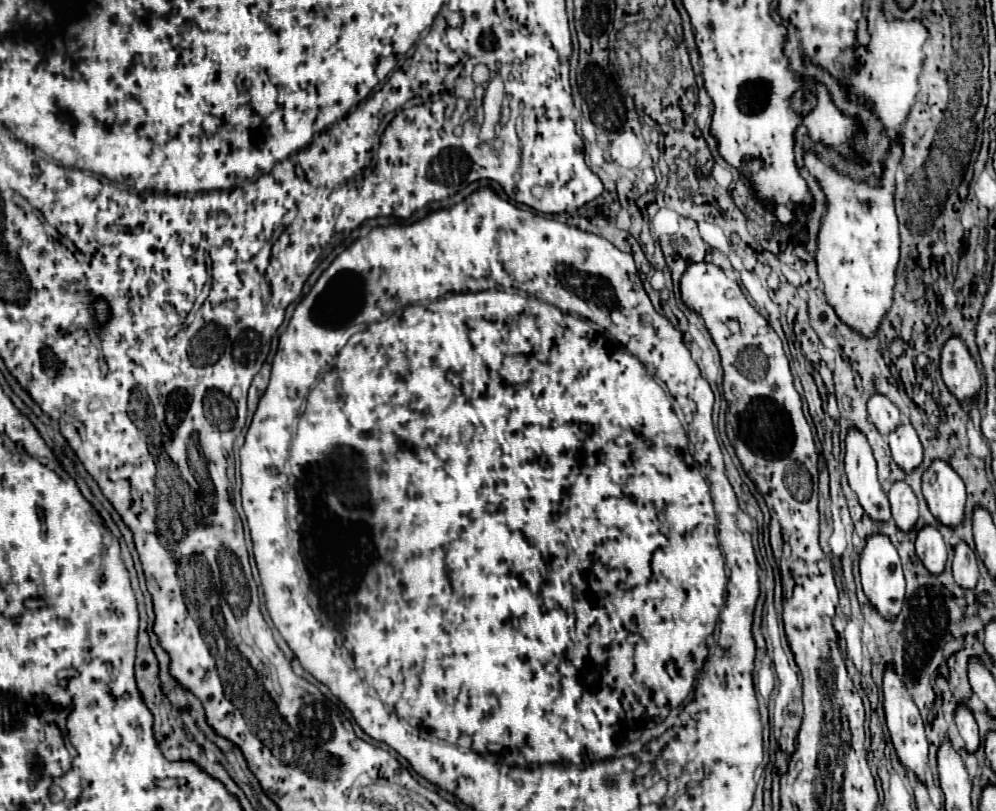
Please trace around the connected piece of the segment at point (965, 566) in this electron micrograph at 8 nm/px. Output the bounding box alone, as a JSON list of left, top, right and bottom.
[954,542,978,590]

